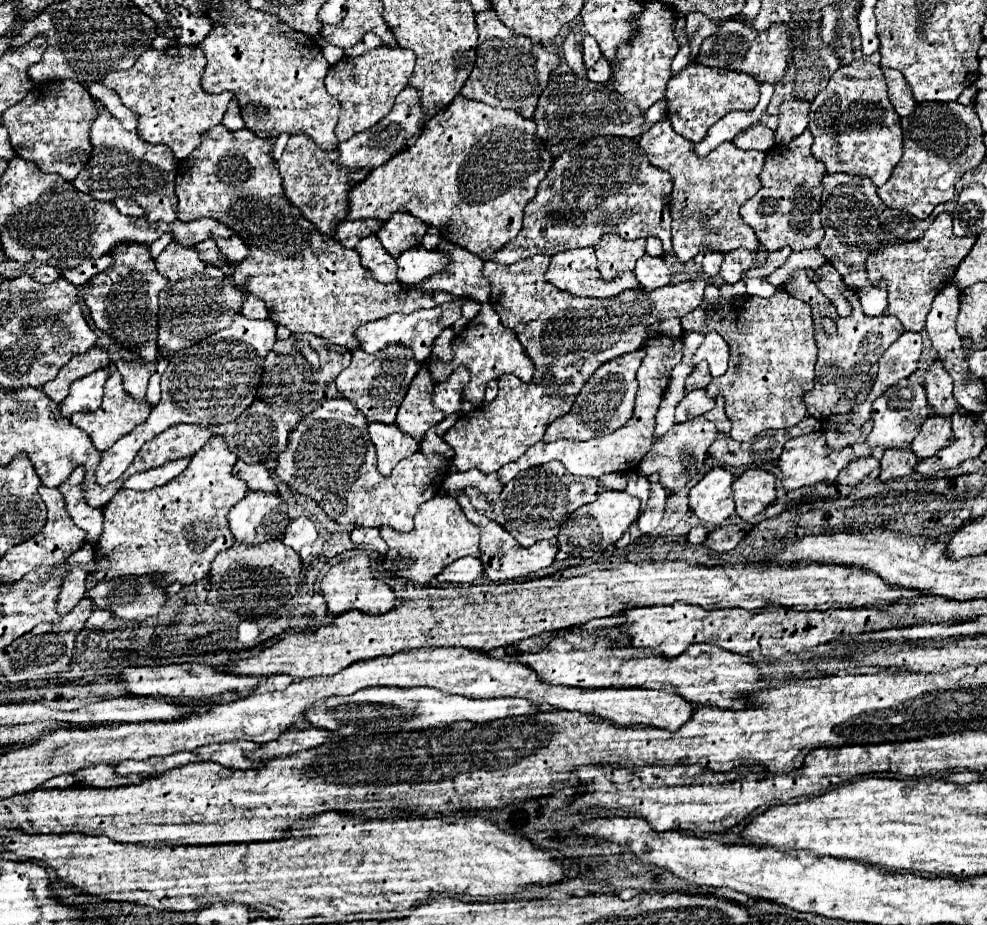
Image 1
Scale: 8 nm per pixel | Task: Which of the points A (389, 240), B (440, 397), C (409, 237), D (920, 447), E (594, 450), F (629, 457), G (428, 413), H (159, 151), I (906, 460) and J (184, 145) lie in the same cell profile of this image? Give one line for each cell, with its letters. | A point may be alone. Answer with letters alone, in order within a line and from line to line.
A C
B
D
E F
G
H
I
J

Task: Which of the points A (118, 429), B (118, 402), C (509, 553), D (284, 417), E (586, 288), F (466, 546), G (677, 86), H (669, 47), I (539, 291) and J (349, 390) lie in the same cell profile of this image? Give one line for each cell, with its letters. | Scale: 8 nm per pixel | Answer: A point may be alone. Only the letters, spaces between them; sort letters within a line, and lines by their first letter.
A B
C
D
E
F
G
H
I
J

